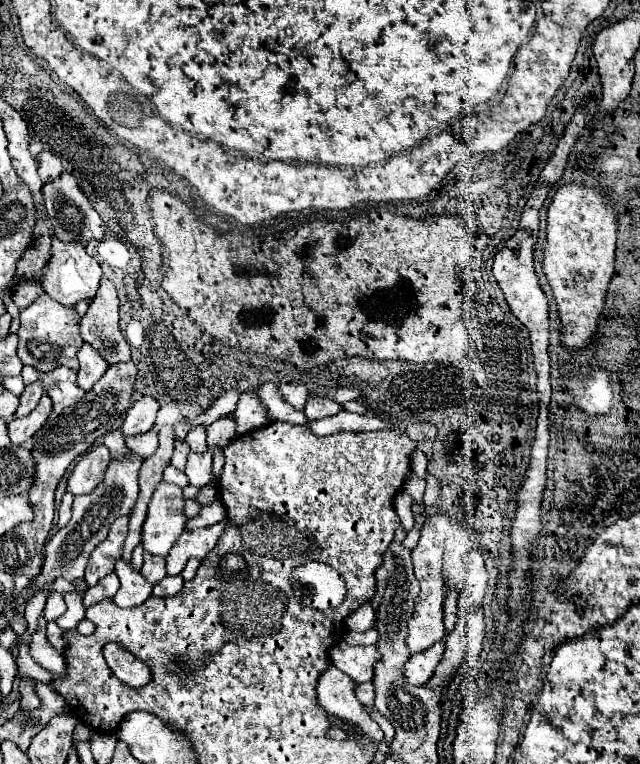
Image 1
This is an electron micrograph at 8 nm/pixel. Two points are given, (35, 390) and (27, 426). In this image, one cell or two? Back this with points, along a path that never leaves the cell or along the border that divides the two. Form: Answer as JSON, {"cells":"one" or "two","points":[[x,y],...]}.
{"cells":"two","points":[[14,418],[22,418],[28,416],[36,408],[36,405],[38,405],[38,403],[40,402],[42,395],[45,394]]}

